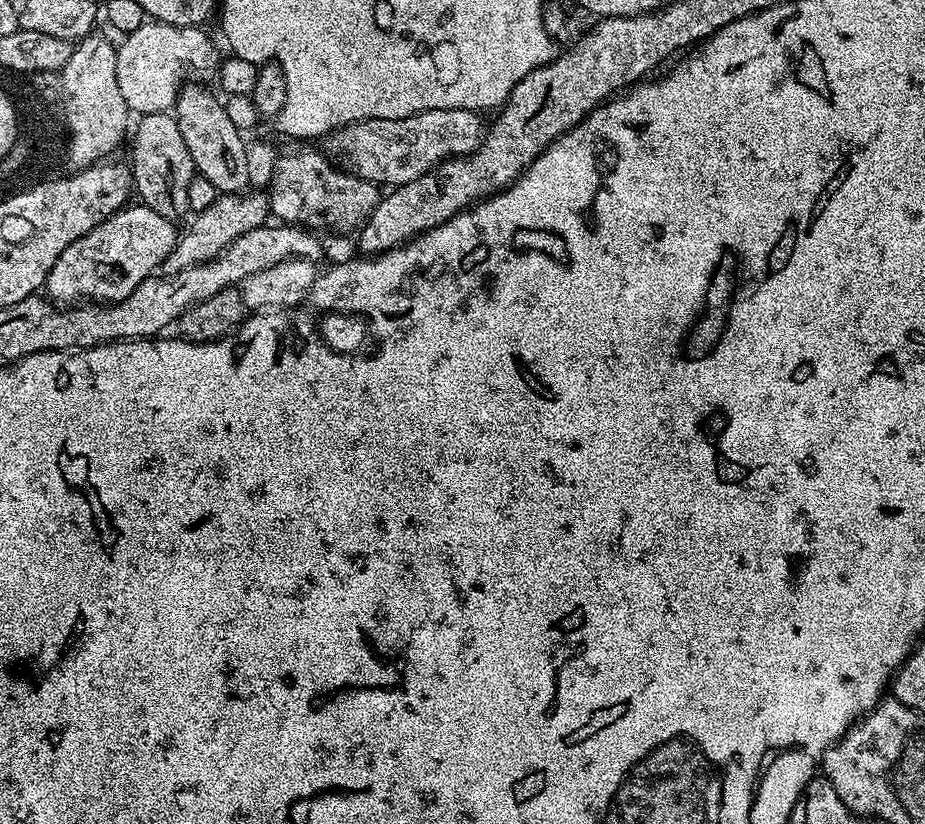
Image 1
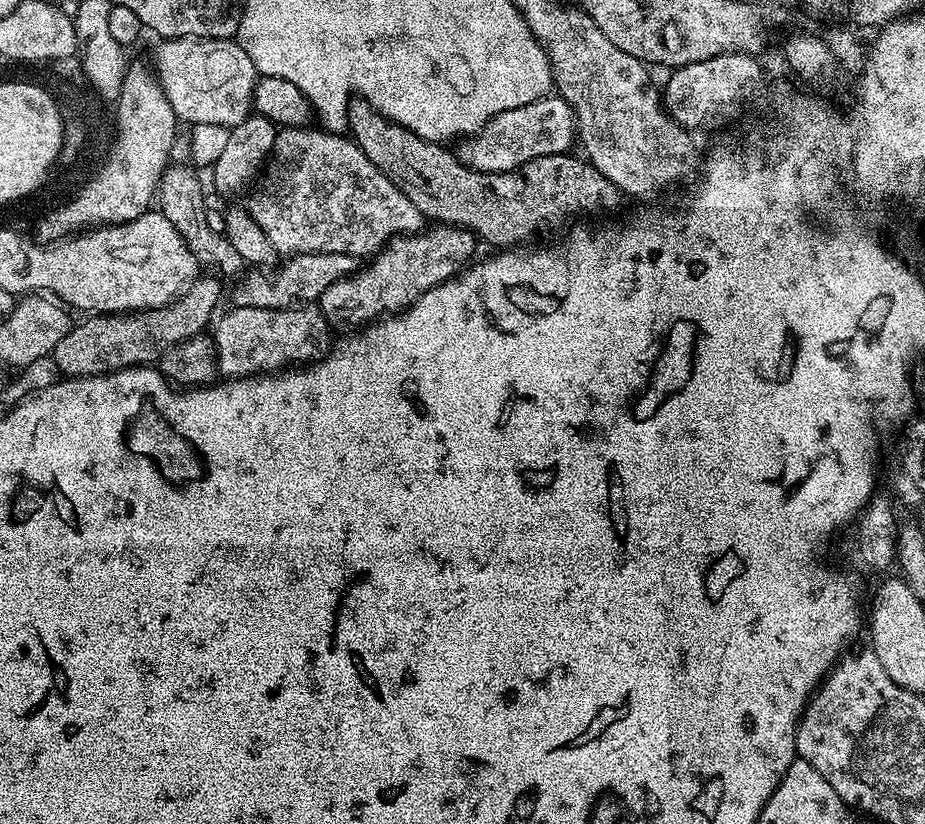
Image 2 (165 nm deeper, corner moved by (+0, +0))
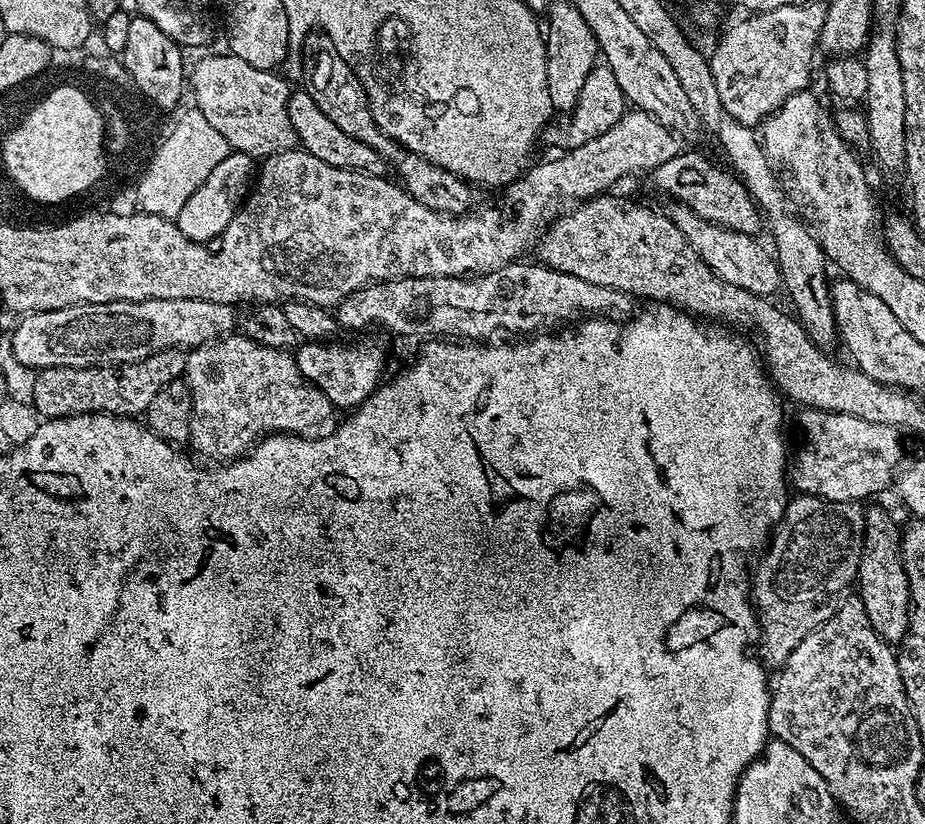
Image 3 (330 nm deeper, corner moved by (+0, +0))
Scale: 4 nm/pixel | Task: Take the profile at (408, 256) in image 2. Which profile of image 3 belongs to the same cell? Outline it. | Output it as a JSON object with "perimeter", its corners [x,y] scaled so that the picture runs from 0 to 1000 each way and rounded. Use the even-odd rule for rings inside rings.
{"perimeter":[[[415,405],[406,407],[411,408],[389,408],[377,417],[325,416],[318,427],[322,449],[341,471],[348,473],[348,478],[364,496],[383,498],[397,481],[406,475],[413,461],[411,450],[419,434],[421,409]]]}

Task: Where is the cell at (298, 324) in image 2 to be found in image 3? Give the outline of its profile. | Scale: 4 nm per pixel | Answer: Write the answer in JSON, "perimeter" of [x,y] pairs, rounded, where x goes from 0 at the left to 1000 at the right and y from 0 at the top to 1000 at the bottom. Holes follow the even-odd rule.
{"perimeter":[[[242,405],[206,424],[203,427],[201,462],[209,485],[205,544],[208,541],[206,547],[213,555],[226,553],[229,561],[250,561],[265,552],[278,535],[291,527],[336,525],[336,519],[344,518],[361,500],[360,490],[348,478],[348,473],[341,471],[324,453],[315,426],[280,417],[263,405]]]}

